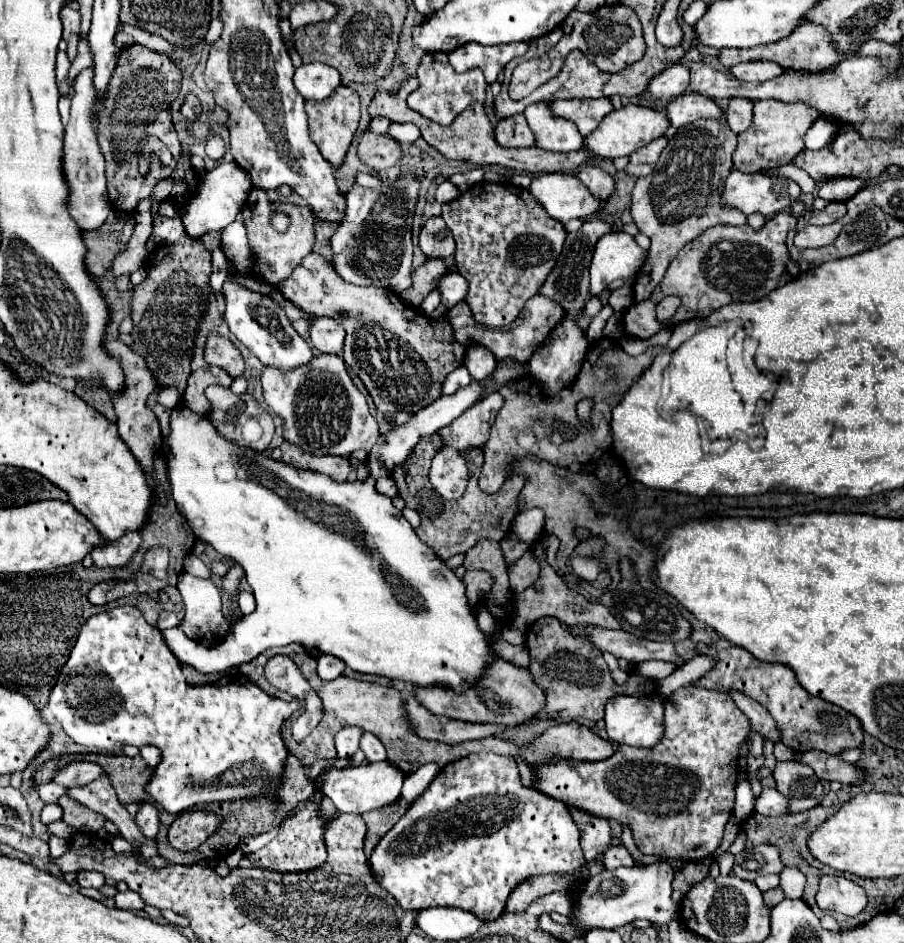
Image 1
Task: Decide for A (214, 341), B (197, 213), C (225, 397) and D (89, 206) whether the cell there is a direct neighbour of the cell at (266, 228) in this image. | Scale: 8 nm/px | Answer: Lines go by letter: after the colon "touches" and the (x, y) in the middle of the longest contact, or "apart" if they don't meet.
A: apart
B: touches (246, 198)
C: apart
D: apart

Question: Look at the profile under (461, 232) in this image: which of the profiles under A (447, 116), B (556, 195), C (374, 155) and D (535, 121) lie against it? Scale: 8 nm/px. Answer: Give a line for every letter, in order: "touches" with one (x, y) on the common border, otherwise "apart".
A: apart
B: touches (544, 207)
C: apart
D: apart

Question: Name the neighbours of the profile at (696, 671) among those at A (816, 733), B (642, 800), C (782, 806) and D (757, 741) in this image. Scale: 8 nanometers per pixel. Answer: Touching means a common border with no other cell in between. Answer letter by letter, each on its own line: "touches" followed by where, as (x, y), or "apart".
A: touches (710, 669)
B: touches (678, 688)
C: apart
D: apart

